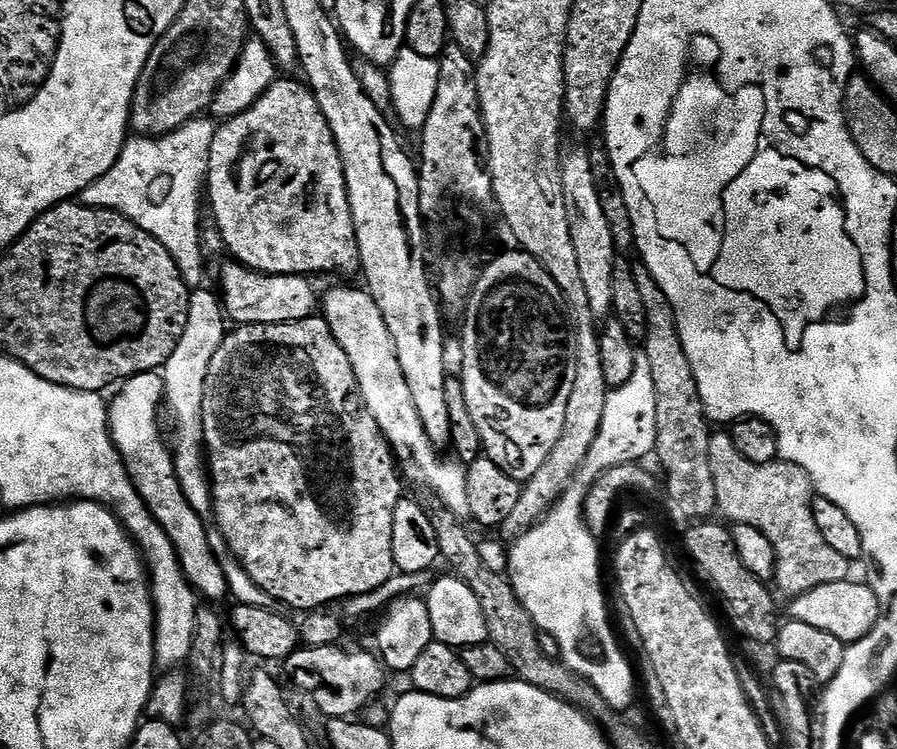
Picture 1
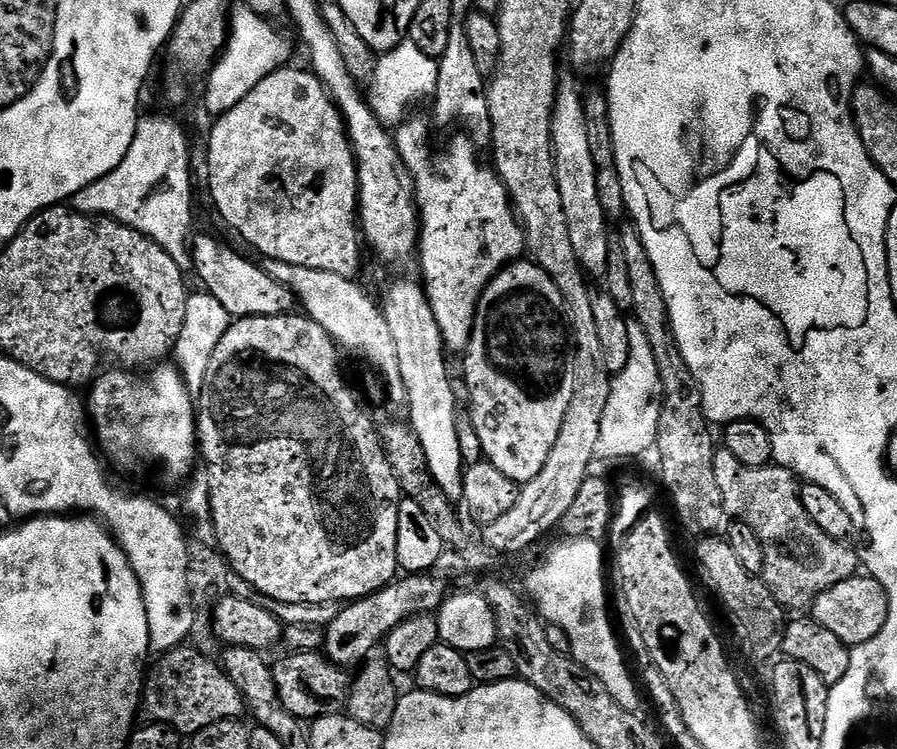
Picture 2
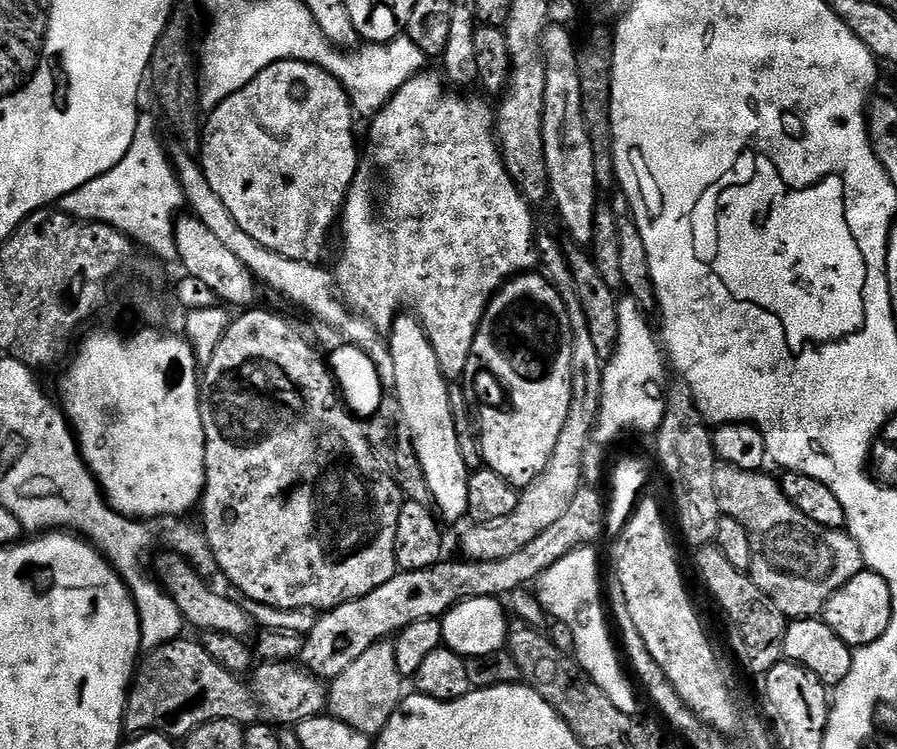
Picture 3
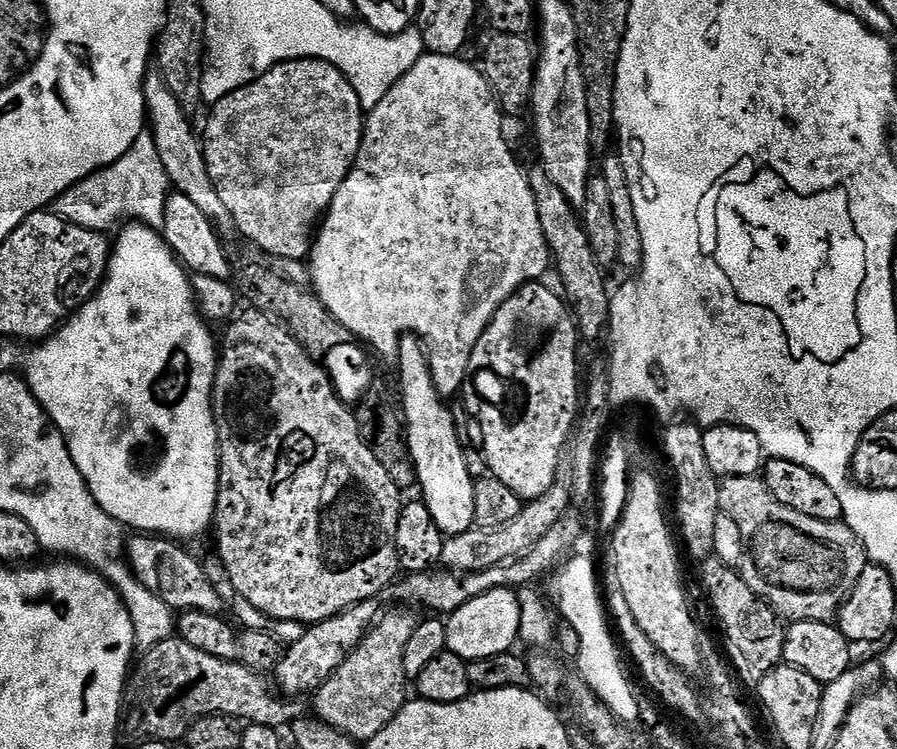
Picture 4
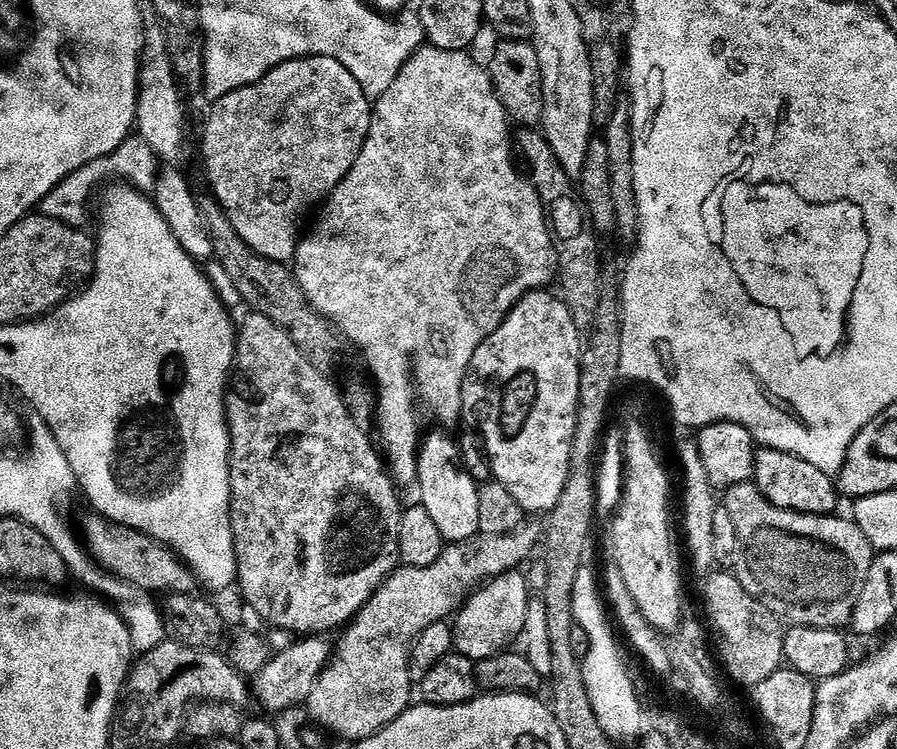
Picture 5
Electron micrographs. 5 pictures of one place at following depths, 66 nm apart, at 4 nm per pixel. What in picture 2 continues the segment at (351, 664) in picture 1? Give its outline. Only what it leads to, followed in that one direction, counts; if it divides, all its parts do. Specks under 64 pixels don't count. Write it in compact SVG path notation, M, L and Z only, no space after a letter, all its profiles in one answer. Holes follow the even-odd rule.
M294 652L284 654L280 661L272 664L272 673L274 674L274 686L278 688L278 698L290 710L290 714L297 716L302 722L311 722L320 716L339 713L345 707L348 689L350 687L350 676L343 668L336 664L331 664L328 657L320 652Z

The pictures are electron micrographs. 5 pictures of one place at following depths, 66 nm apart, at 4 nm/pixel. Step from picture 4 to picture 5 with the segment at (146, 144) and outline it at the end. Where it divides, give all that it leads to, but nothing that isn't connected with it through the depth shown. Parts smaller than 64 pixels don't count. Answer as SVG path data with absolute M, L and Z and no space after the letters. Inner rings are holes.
M133 134L124 141L124 145L117 152L111 152L110 155L95 160L92 164L82 166L78 170L74 170L74 174L62 178L62 182L58 182L58 186L54 186L54 190L50 190L50 194L46 194L46 198L42 198L38 212L39 215L46 218L54 218L54 222L62 222L66 226L75 228L84 228L88 220L88 203L91 202L96 187L98 187L98 192L105 182L117 180L127 182L133 188L148 194L156 187L157 175L158 161L154 150L150 150L150 146L146 146L146 142L140 135Z

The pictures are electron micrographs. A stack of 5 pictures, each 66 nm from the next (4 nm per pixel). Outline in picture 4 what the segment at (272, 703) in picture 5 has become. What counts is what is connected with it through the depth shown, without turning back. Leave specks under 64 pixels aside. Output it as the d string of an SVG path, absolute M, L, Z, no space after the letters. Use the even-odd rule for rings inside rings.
M367 600L347 608L342 614L306 627L302 638L289 643L286 651L281 655L274 673L274 684L283 695L289 698L304 698L315 694L328 679L346 662L346 658L362 642L362 638L372 629L382 608L376 600Z

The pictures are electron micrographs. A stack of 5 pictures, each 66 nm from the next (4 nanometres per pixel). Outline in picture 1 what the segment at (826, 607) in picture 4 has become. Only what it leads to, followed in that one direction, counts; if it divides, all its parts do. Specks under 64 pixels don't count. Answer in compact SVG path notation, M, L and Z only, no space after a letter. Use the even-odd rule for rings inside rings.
M716 430L710 438L710 474L714 474L719 515L724 515L723 519L732 524L755 526L766 534L766 538L770 538L770 546L774 546L776 555L774 584L788 598L801 596L818 586L849 579L850 561L842 558L842 554L835 552L823 540L814 522L814 489L802 466L788 464L779 458L771 464L750 462L750 458L743 456L738 446L734 446L727 431Z

